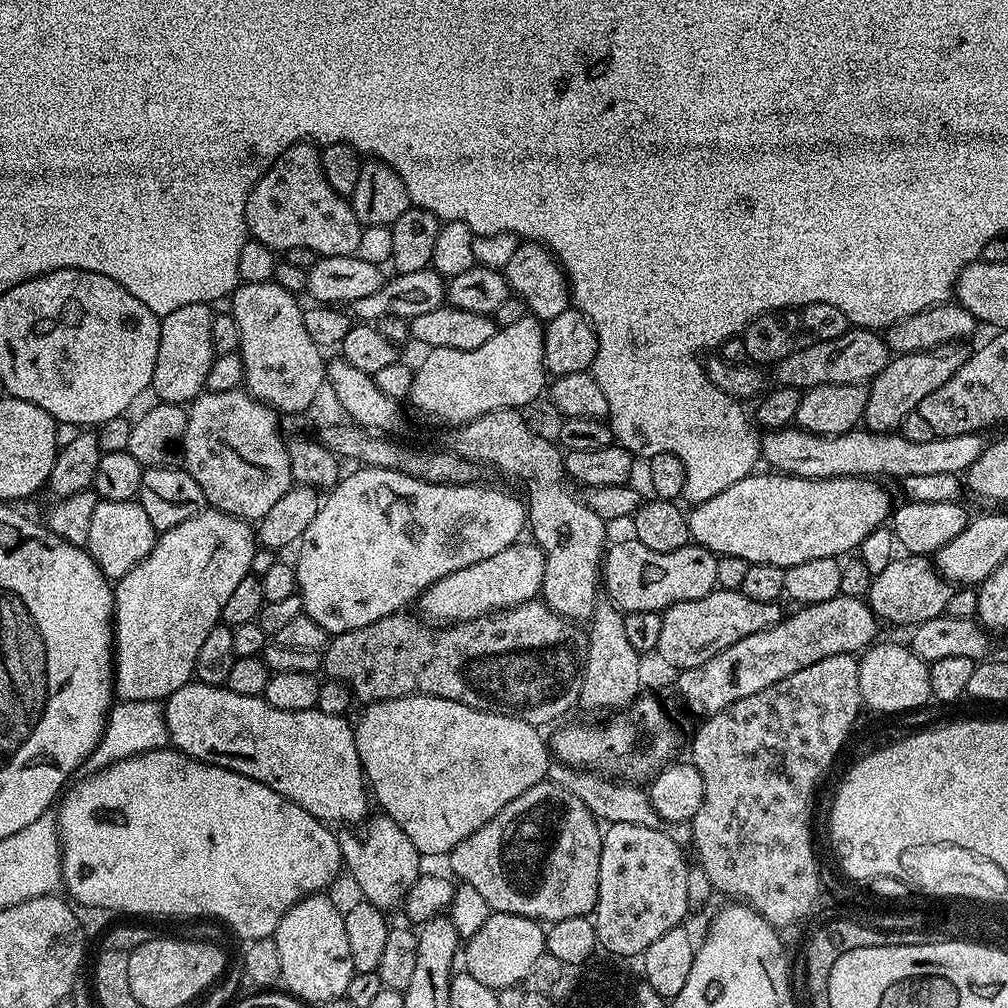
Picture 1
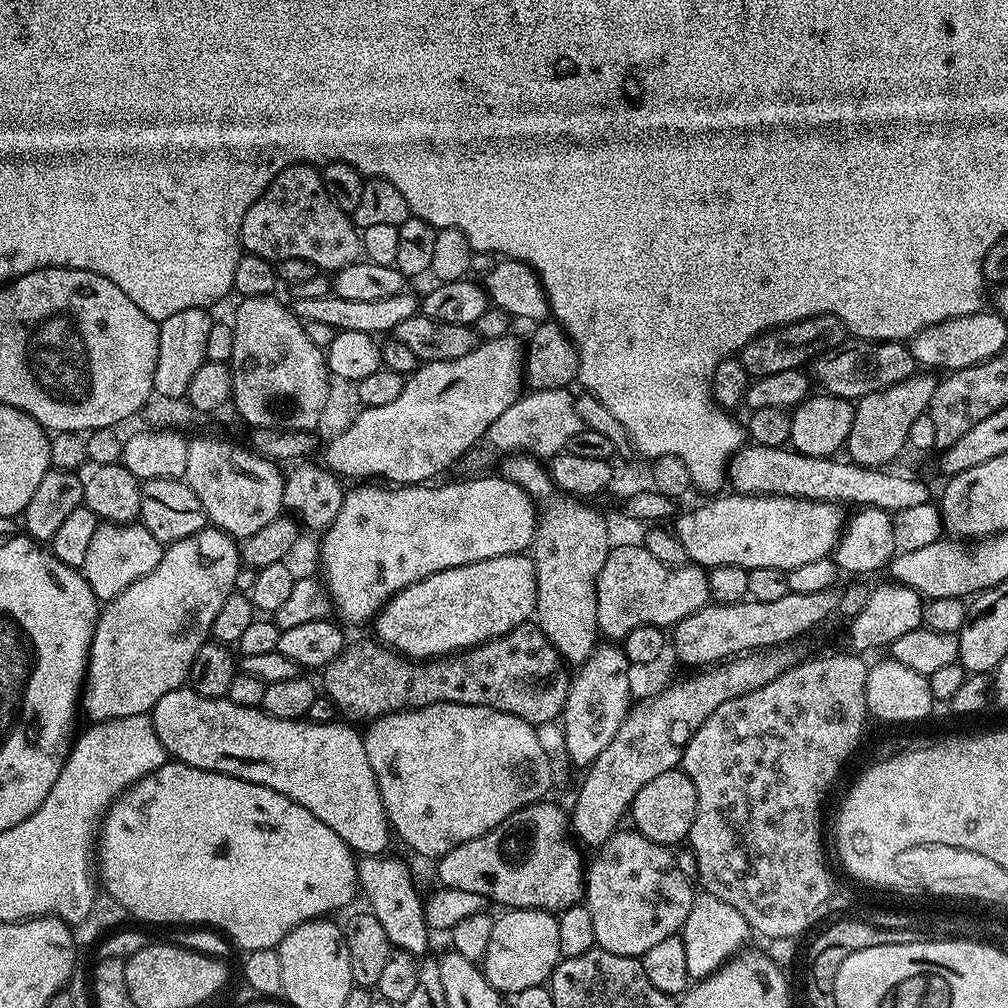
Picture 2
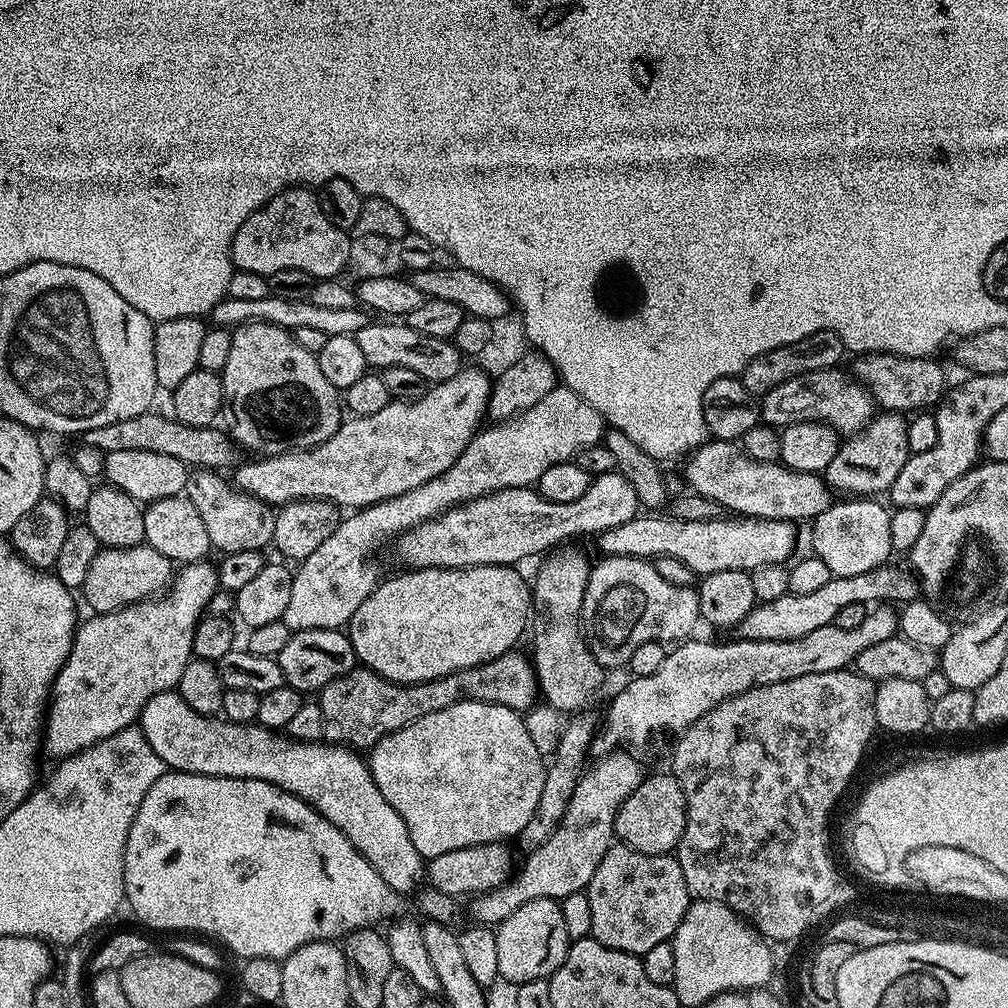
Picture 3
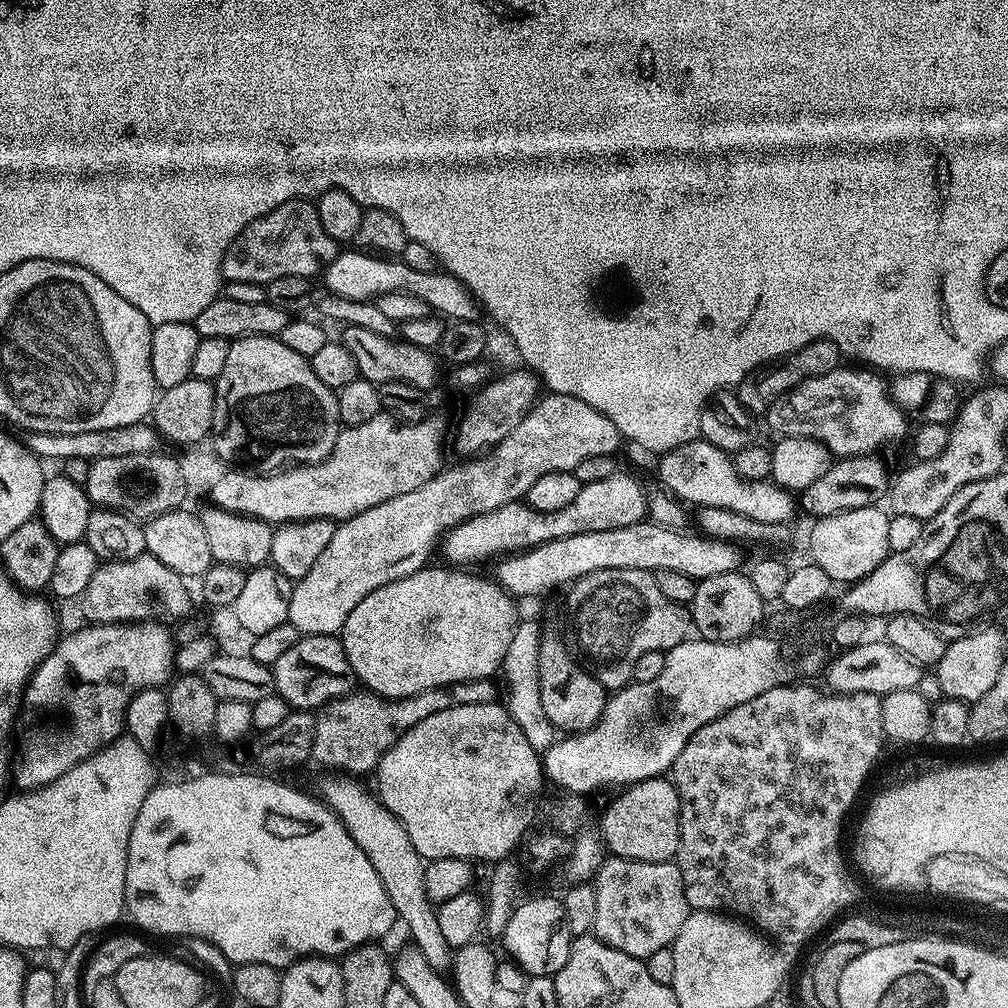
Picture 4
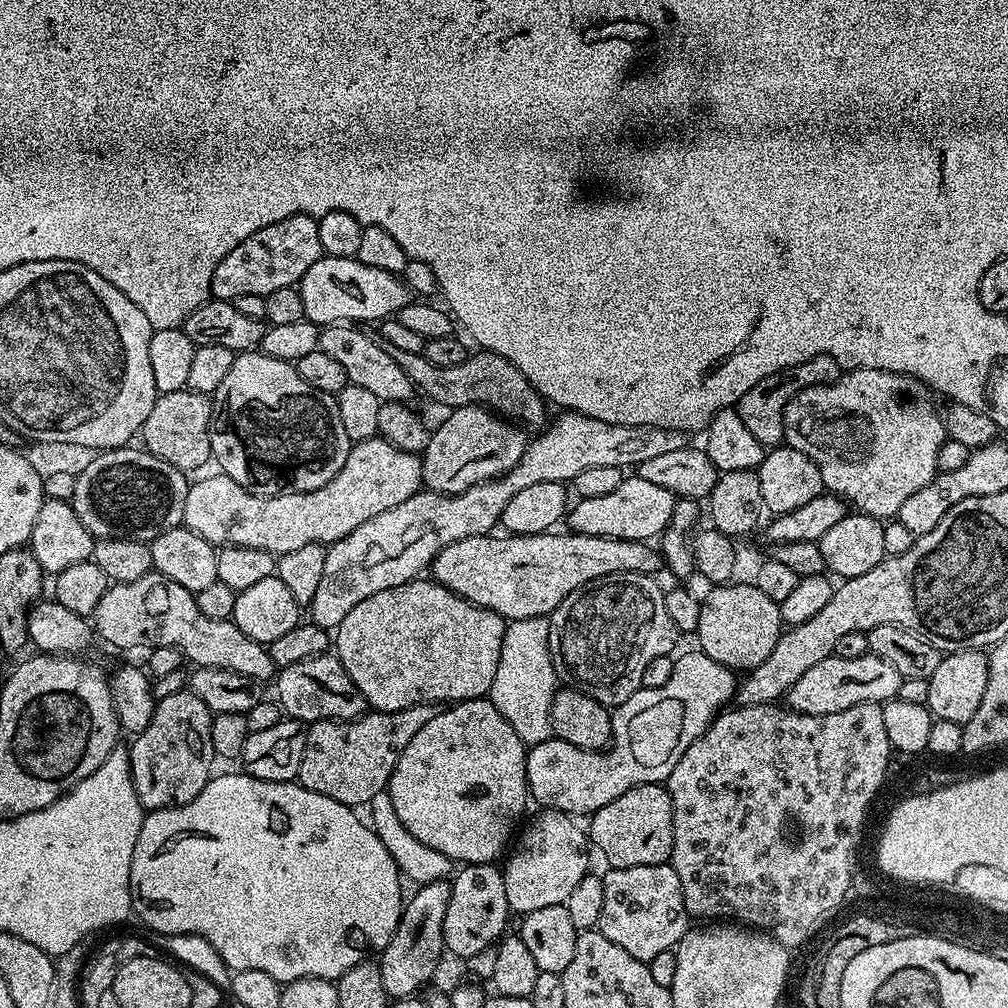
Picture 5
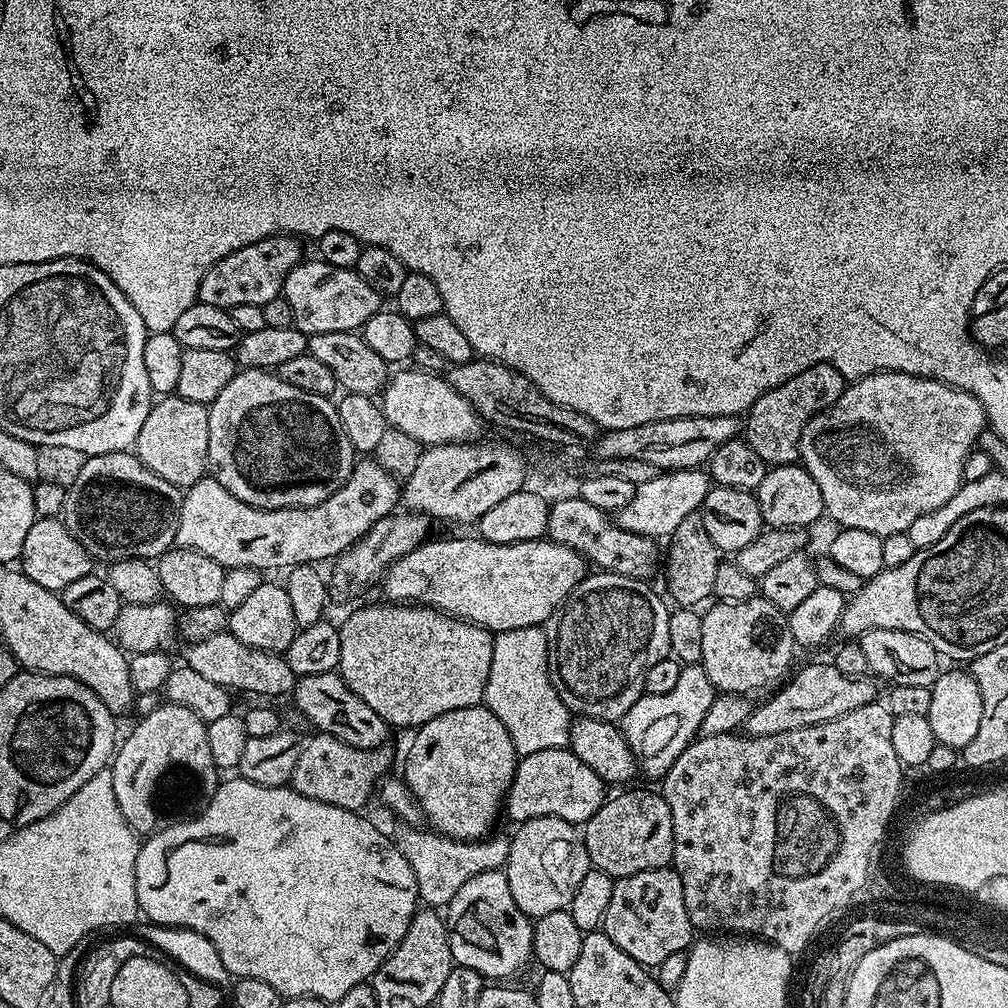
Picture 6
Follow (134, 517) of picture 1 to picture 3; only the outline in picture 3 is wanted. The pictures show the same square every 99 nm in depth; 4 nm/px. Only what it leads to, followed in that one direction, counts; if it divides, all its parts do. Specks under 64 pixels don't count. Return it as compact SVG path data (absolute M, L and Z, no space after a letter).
M147 542L129 548L101 547L86 574L82 595L85 602L92 607L93 613L113 612L137 604L139 600L159 597L171 585L173 579L172 561L158 554L158 550L151 548Z

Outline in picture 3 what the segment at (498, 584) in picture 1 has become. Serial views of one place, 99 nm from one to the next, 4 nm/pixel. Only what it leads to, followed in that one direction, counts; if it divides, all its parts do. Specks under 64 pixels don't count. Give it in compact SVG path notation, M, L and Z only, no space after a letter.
M483 564L473 568L418 568L404 570L401 576L392 576L389 580L388 577L381 579L380 583L376 585L376 589L366 598L366 602L362 602L362 606L358 606L358 610L354 610L352 619L346 625L346 631L350 642L354 646L354 654L357 661L363 667L370 669L371 672L376 672L382 678L386 678L395 684L425 684L431 680L439 680L442 676L449 676L467 668L476 668L479 664L496 660L502 654L513 651L519 645L516 643L519 642L524 628L526 632L529 627L532 610L532 593L529 581L527 579L524 581L516 571L515 567L506 564Z

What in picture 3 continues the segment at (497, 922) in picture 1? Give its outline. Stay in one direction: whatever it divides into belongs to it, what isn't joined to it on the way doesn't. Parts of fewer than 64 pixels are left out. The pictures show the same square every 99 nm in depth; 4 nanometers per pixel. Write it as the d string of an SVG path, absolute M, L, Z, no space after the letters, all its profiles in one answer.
M538 898L534 902L526 902L526 906L518 906L518 910L510 914L510 918L498 925L495 934L498 942L499 979L517 985L548 980L563 966L570 945L566 921L562 918L559 903L546 898Z

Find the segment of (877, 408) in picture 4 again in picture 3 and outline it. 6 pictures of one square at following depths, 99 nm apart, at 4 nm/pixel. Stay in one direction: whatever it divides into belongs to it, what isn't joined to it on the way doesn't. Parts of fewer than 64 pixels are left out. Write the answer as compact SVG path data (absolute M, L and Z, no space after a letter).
M839 367L814 370L813 372L807 372L801 376L790 378L778 386L774 386L774 390L767 392L759 401L759 419L763 423L773 425L780 430L787 428L790 424L806 422L807 420L817 420L823 424L828 424L844 438L864 431L874 419L874 411L872 412L872 408L874 409L874 399L872 393L855 376L849 374L847 371L844 371L845 373L840 371L841 369Z

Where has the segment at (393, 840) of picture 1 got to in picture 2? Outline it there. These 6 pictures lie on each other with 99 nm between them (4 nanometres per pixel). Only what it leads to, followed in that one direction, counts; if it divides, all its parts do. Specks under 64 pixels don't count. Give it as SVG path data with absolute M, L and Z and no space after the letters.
M393 854L365 856L357 863L356 879L362 896L368 899L367 907L373 916L382 922L382 930L386 930L386 938L393 949L409 952L417 958L423 957L428 948L430 929L424 917L424 900L416 890L412 881L412 872Z

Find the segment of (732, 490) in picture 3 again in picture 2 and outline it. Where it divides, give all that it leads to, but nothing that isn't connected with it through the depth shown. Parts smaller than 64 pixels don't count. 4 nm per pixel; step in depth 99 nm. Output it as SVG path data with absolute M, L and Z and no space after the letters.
M751 442L745 443L728 461L726 480L733 484L737 493L745 496L793 496L803 500L821 500L831 504L849 506L856 504L860 508L881 508L884 512L896 513L898 510L906 510L910 506L922 506L929 503L928 488L920 480L912 476L895 476L884 468L863 468L861 464L853 464L844 458L831 456L807 456L793 450L791 447L775 448L774 446L762 446Z

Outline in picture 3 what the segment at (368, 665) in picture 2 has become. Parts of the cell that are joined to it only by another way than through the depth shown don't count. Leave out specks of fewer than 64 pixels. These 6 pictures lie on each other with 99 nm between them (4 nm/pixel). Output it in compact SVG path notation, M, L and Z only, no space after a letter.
M513 650L502 654L496 660L479 664L476 668L467 668L449 676L442 676L439 680L431 680L425 684L395 684L382 678L376 672L363 666L353 668L350 674L336 678L318 693L318 703L322 710L322 726L324 727L324 740L329 744L342 744L345 748L353 750L370 750L386 734L394 734L394 730L402 730L402 726L410 726L418 718L426 714L434 714L434 710L446 710L446 706L454 706L463 700L481 700L498 706L513 708L516 712L524 714L533 707L538 696L538 683L536 670L527 655L520 650Z

